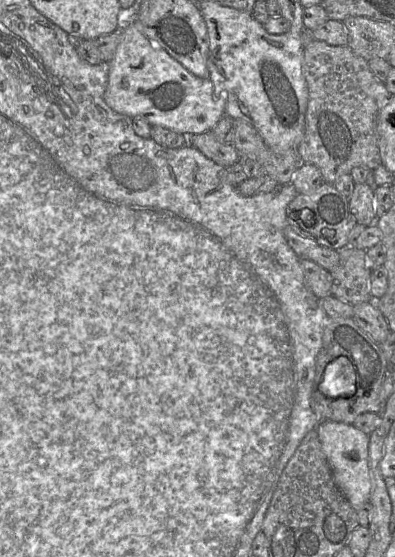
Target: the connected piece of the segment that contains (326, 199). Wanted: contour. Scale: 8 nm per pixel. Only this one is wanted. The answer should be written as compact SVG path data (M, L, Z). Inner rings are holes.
M323 183L310 194L298 194L287 207L287 222L298 234L316 241L323 247L332 249L349 246L349 234L357 224L349 208L349 198L329 183ZM323 229L335 230L335 236L327 240L323 236Z

